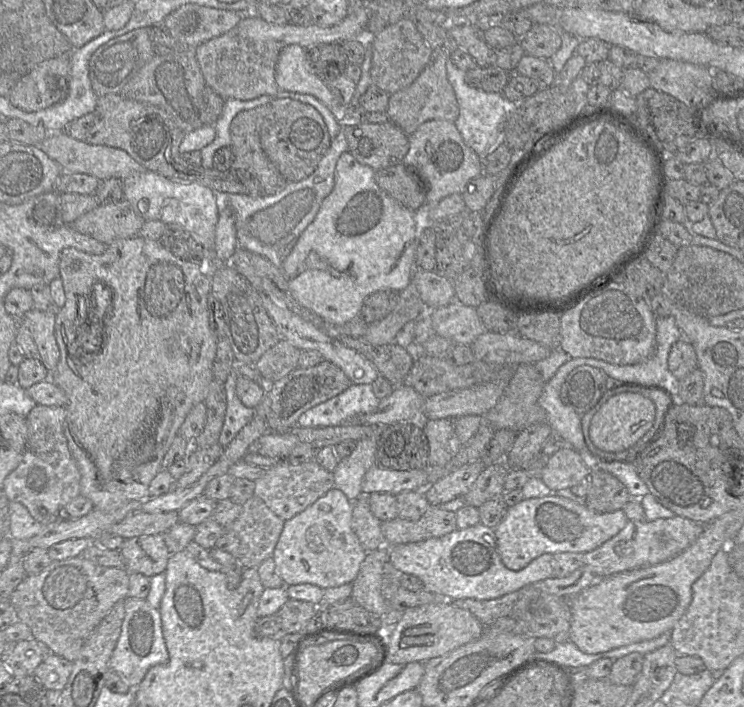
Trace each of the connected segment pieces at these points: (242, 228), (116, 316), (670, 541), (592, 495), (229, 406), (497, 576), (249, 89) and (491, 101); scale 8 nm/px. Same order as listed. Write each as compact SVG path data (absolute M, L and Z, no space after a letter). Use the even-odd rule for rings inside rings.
M341 130L331 141L327 153L320 160L315 171L301 181L288 182L281 192L265 197L215 193L218 218L222 207L230 207L234 213L238 247L265 257L281 269L302 232L315 219L322 201L333 190L336 164L340 155L346 151L348 144Z
M137 235L132 238L114 241L100 255L88 254L75 248L64 248L60 253L59 276L63 281L66 301L56 314L54 330L60 358L57 366L50 373L49 379L62 389L66 395L64 434L70 453L76 461L81 474L80 495L90 499L96 510L113 511L130 501L144 501L149 498L150 483L162 469L161 464L164 455L174 438L178 435L179 428L192 407L199 402L204 402L209 385L214 379L213 362L218 338L211 331L208 318L207 298L211 292L210 271L205 266L197 265L175 256L158 241ZM75 262L79 263L78 267L75 267ZM97 282L103 283L104 287L108 287L110 290L110 304L99 325L89 320L91 308L90 294L94 284ZM81 315L82 321L86 323L84 332L90 334L90 336L82 336L82 329L78 325L78 319L74 319L79 318L80 321Z
M679 516L644 522L628 520L617 535L584 554L584 567L589 567L598 579L665 562L690 547L703 533L705 526Z
M592 468L587 476L585 505L596 513L614 512L631 500L622 482L612 474L599 468Z
M231 371L224 382L226 392L226 411L223 426L218 438L218 444L225 448L246 426L256 414L255 408L245 406L236 393L238 376Z
M481 523L465 529L456 529L441 537L390 546L389 550L389 563L397 572L418 577L423 584L423 589L435 596L445 597L448 600L464 598L477 600L495 599L517 591L524 586L553 577L552 557L553 554L542 554L532 560L522 570L510 570L502 563L497 552L497 540L494 529Z
M366 3L351 11L342 22L330 27L293 23L277 25L268 23L258 15L244 15L227 33L200 44L195 49L195 57L206 86L223 99L248 101L263 95L276 98L279 91L275 78L276 65L280 52L286 46L297 44L306 49L321 43L344 43L353 38L365 38L368 20L369 6Z
M450 57L446 62L446 69L447 69L447 78L454 89L459 106L459 115L456 121L454 122L455 126L460 132L465 144L479 156L483 165L483 161L485 160L487 155L494 150L494 148L498 145L498 143L503 142L502 131L504 130L504 123L507 119L507 114L510 105L507 103L502 93L485 92L482 89L474 88L467 85L464 79L465 72L457 68Z

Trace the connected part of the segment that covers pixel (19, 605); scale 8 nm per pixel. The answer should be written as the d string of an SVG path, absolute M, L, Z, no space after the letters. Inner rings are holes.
M82 556L52 561L39 574L27 577L10 595L15 611L15 619L25 623L32 631L33 638L43 642L51 651L74 662L93 630L108 615L113 606L128 597L129 574L125 569L108 568L94 564Z

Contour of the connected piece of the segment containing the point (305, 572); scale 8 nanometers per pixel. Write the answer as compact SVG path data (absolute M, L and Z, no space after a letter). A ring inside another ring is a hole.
M334 487L304 511L284 522L272 559L276 573L285 586L312 584L327 589L347 583L352 584L367 554L352 529L352 511L353 501Z

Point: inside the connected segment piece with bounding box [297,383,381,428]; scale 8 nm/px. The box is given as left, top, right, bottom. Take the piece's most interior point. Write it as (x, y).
(357, 400)

